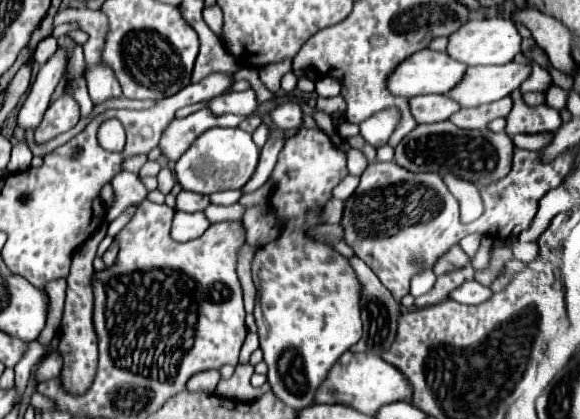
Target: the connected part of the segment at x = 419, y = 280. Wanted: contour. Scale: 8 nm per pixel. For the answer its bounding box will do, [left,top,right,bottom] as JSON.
[410,270,436,298]

